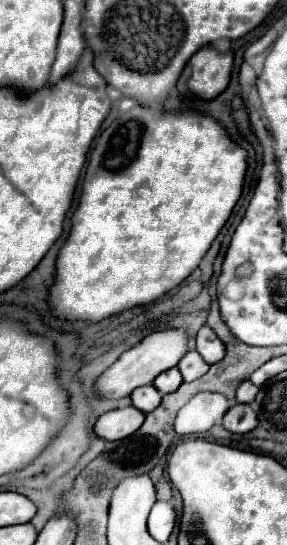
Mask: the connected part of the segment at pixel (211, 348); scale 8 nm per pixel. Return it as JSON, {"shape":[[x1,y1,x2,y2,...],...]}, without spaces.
{"shape":[[202,326,194,338,194,344,196,344,196,350,200,352,200,356,208,362,208,364,214,364,218,360,224,358,224,352,226,348,222,346,222,342,216,338,214,330,210,330,208,326]]}

